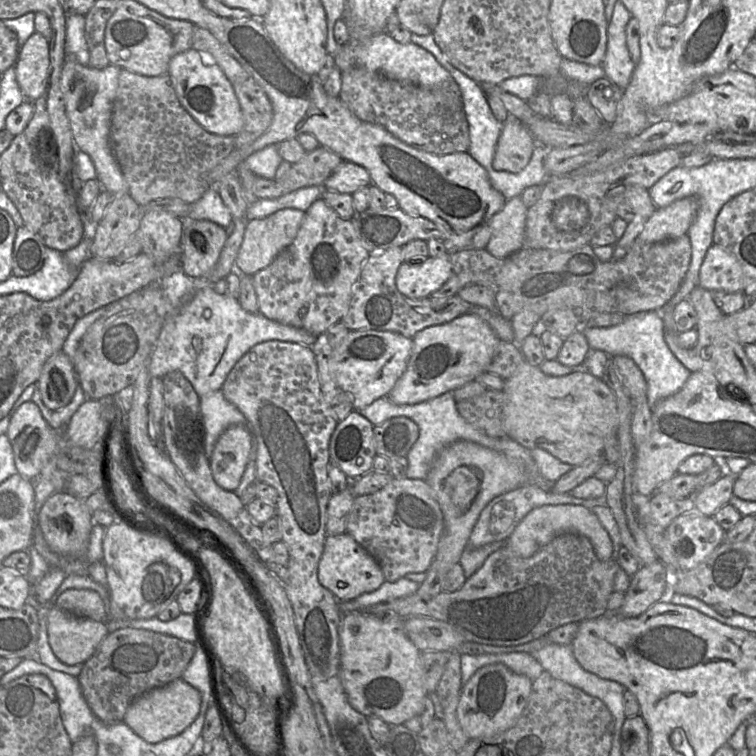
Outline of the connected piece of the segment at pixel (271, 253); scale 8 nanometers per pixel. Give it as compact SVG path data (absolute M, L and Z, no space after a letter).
M287 208L279 210L266 218L249 220L235 260L235 270L241 275L252 276L267 267L294 241L304 220L305 213L298 209Z

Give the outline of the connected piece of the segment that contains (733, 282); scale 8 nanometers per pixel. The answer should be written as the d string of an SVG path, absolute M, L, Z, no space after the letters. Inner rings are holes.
M713 244L699 270L698 285L709 291L744 291L743 267L733 254Z

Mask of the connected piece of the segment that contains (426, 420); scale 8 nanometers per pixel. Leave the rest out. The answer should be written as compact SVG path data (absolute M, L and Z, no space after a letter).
M451 391L436 398L413 405L396 405L388 397L381 397L359 412L368 419L373 426L377 426L393 417L407 417L418 426L418 439L407 454L408 468L406 477L408 479L426 480L440 452L448 445L460 440L477 443L491 450L503 453L510 458L521 461L528 474L528 485L537 485L541 479L544 479L541 477L538 466L530 454L529 449L509 437L489 437L467 423L459 414L457 403Z

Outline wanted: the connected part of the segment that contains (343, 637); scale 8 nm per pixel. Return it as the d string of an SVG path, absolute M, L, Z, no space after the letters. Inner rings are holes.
M353 610L348 613L343 613L343 616L339 623L340 678L350 704L355 710L363 714L368 720L369 718L380 718L391 726L402 725L411 718L419 716L422 712L425 698L429 696L424 684L423 670L421 666L421 652L410 641L405 633L405 619L407 618L402 618L400 616L377 617L375 615L367 614L362 610Z

